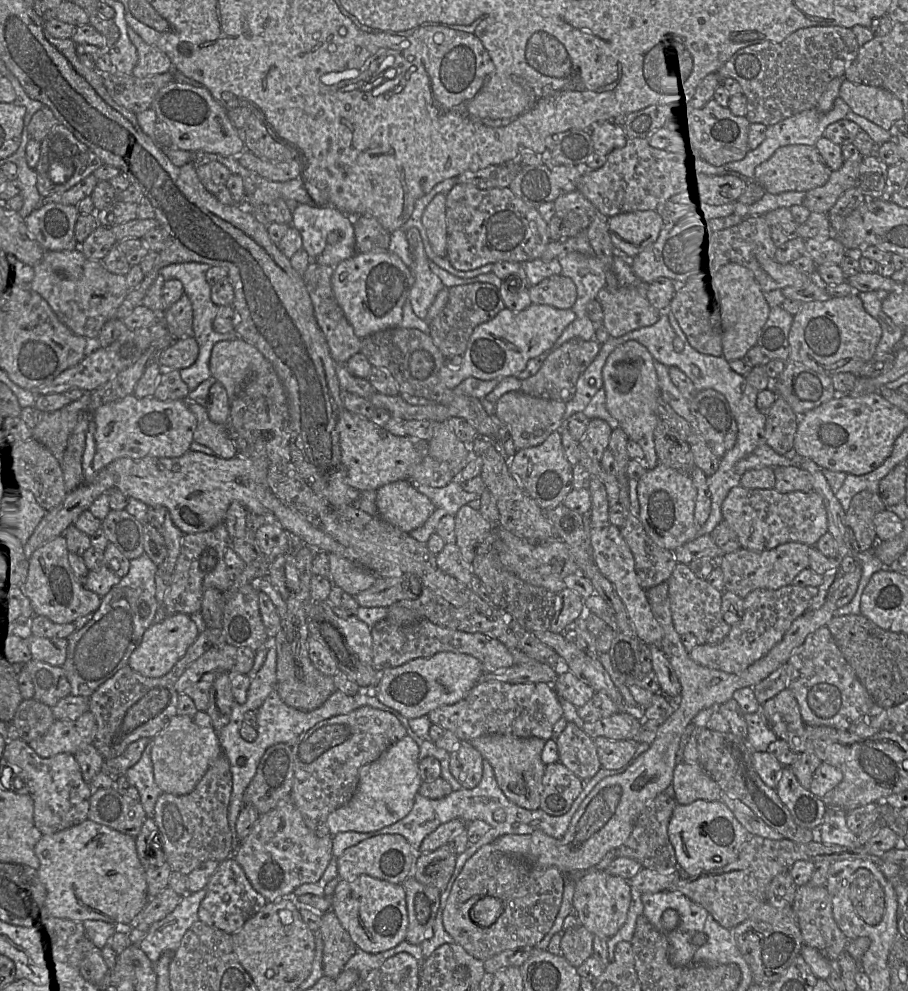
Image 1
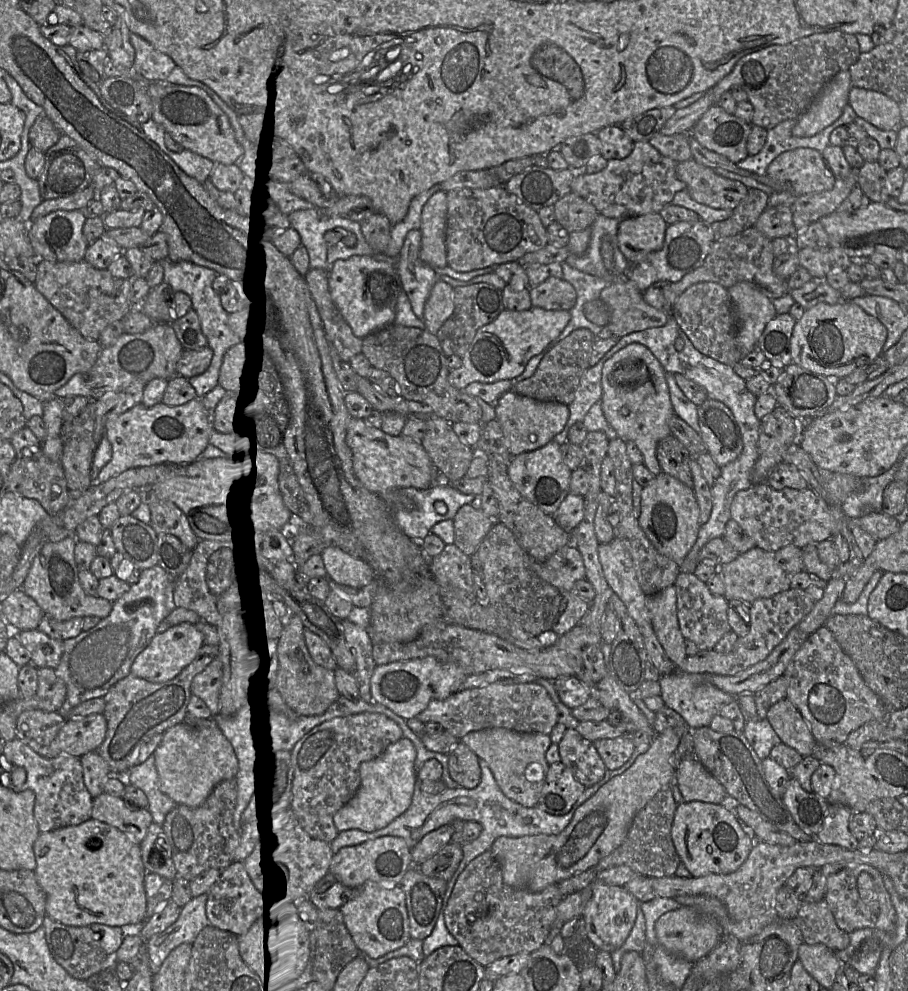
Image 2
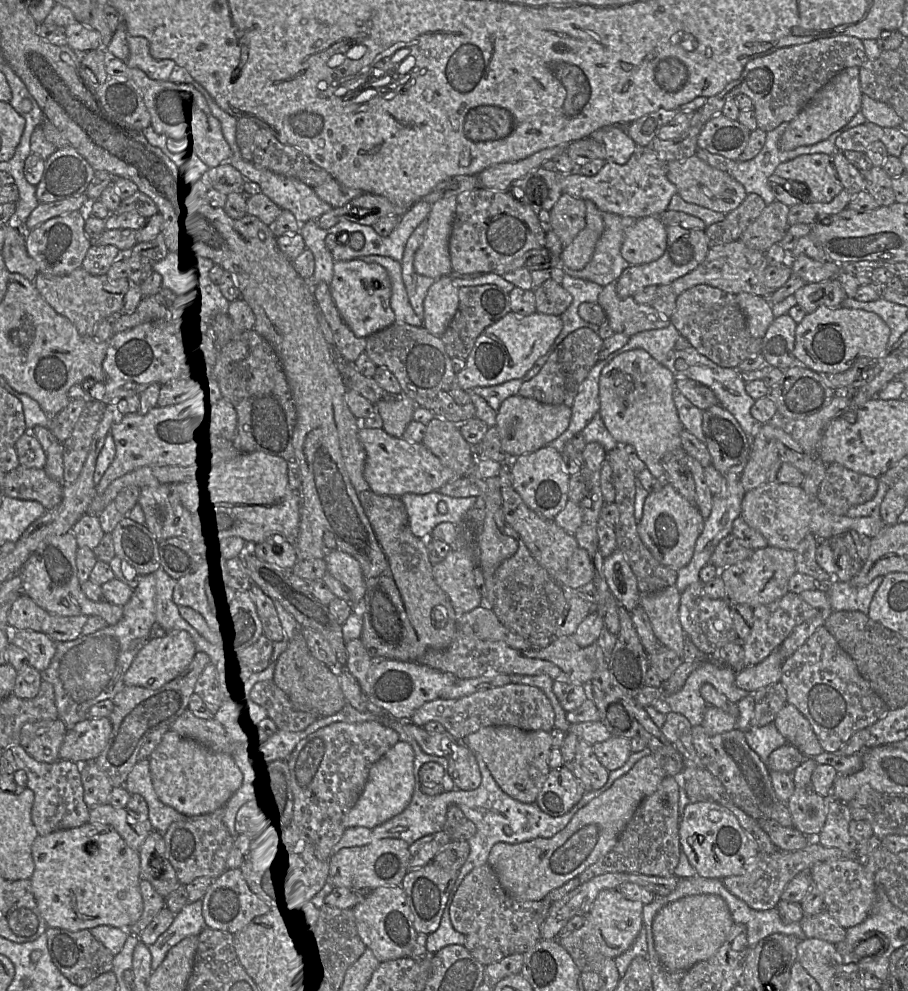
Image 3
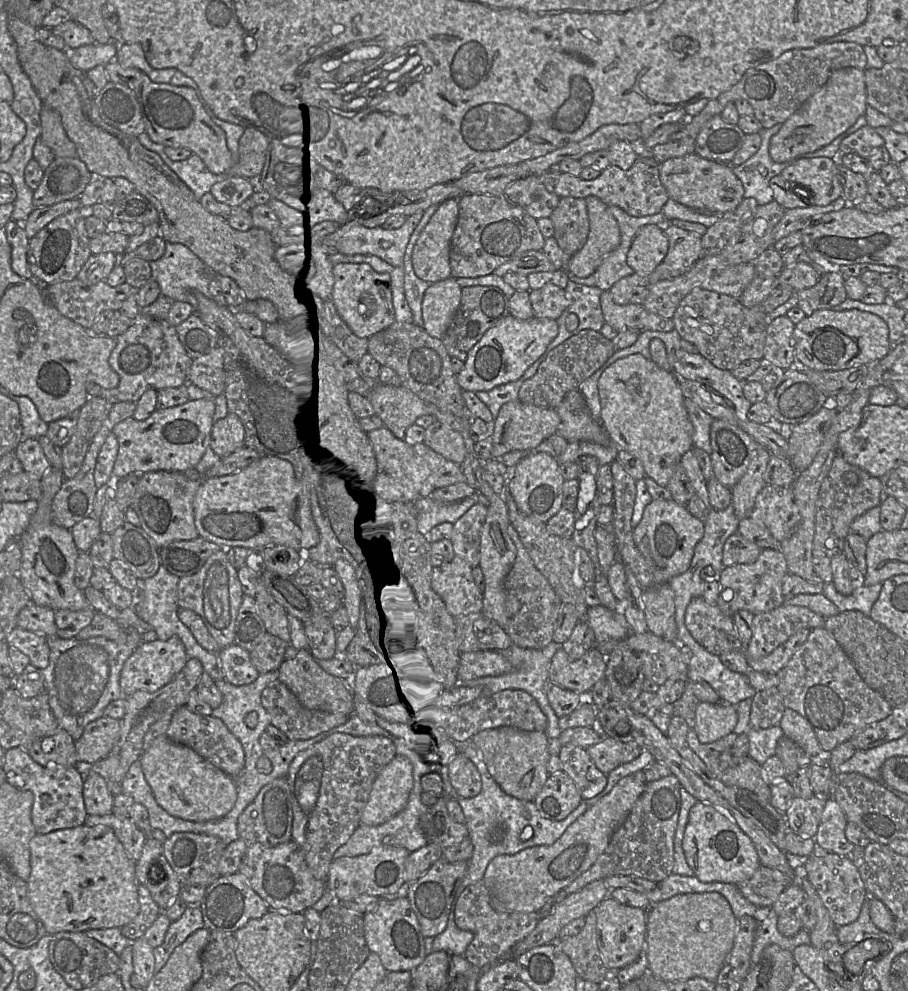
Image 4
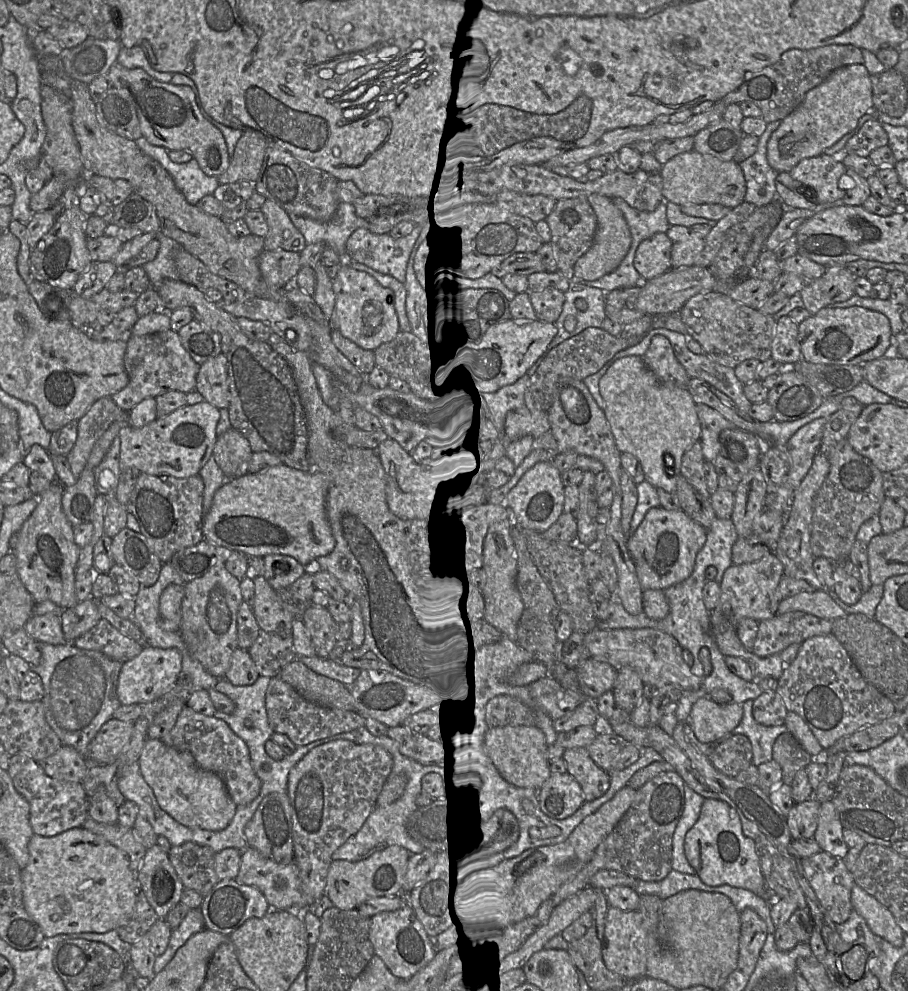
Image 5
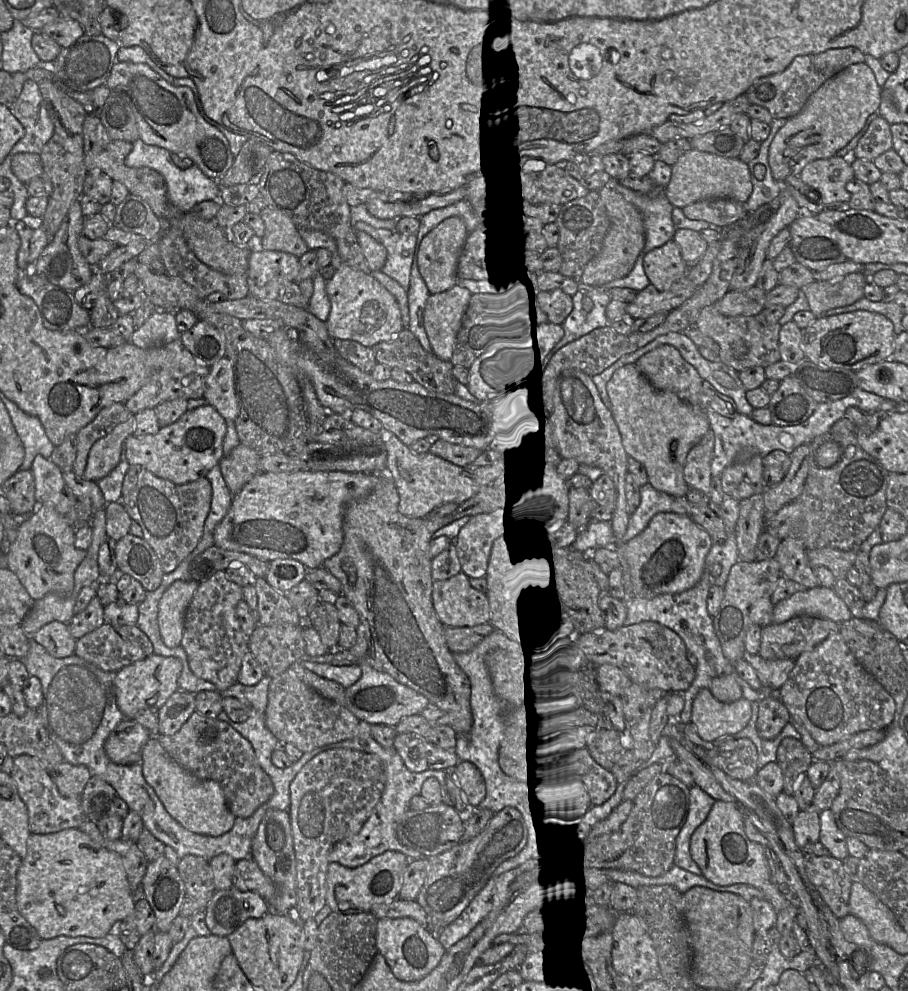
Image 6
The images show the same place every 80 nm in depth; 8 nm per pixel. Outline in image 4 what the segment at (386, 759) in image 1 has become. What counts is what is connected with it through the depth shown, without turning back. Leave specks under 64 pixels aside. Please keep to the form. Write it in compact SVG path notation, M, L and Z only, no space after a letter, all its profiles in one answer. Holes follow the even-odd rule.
M396 755L375 779L360 824L377 826L390 820L405 807L412 787L412 763Z

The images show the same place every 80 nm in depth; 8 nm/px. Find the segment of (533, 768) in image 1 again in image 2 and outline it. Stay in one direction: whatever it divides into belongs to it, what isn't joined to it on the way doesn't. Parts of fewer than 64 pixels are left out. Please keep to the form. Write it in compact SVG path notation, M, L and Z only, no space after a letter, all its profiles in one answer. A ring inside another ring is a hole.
M488 728L470 732L459 742L468 746L488 764L498 787L507 798L524 807L537 806L549 768L545 756L552 744L550 736L517 733L502 728Z

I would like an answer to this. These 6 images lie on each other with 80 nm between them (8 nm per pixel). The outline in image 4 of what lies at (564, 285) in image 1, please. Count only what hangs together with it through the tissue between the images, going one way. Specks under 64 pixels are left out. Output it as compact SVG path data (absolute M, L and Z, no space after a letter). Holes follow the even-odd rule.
M550 283L539 289L530 290L530 301L535 317L554 320L573 303L565 289Z

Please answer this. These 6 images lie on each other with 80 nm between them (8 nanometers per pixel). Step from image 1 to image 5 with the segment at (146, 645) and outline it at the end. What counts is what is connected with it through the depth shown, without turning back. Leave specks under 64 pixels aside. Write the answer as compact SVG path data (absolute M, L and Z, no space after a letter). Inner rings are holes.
M152 646L125 662L118 678L117 696L122 705L143 704L170 692L182 674L182 654L176 648L162 649Z

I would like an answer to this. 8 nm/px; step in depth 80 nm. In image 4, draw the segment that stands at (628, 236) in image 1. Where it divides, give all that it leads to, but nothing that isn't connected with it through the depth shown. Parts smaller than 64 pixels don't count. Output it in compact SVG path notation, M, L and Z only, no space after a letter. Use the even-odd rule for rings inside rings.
M647 224L634 237L627 253L627 263L639 275L649 275L668 253L669 240L664 226Z

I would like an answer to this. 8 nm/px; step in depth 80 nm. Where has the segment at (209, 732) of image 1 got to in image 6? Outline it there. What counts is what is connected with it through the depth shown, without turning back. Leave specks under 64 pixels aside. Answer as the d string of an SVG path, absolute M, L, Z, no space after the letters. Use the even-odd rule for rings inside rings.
M152 735L142 751L143 776L154 789L166 811L185 829L195 834L217 837L229 832L236 817L229 810L221 785L214 780L201 780L184 770Z

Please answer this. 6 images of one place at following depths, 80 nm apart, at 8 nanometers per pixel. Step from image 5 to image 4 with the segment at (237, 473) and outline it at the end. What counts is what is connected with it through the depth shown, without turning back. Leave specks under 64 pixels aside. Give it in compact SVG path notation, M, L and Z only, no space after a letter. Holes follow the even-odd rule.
M228 413L214 422L211 431L210 447L220 457L225 457L244 447L244 427L239 417Z

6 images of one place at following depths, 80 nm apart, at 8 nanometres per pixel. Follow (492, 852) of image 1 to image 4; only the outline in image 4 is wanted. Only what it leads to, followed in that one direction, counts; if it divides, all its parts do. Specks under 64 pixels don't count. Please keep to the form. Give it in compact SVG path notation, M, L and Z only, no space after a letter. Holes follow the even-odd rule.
M483 880L466 886L454 906L454 921L461 930L471 931L473 940L464 956L473 965L487 969L490 965L503 960L511 949L525 939L540 921L538 912L498 912L491 905L490 894Z

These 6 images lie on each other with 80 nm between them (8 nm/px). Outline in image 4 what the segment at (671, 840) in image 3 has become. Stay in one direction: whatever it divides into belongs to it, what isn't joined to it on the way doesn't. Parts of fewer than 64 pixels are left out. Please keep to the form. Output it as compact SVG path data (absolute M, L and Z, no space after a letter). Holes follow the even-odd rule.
M673 774L647 783L643 793L634 804L626 820L613 833L605 851L588 870L583 872L565 888L567 894L577 892L591 882L603 880L606 877L614 875L636 876L659 883L673 873L674 836L681 807L681 787L679 780Z

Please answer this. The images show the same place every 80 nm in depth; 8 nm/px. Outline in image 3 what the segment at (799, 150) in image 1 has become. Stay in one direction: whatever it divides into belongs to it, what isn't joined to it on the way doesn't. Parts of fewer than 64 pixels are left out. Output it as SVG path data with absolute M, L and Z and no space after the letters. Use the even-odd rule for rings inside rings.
M804 154L777 166L774 174L793 184L794 197L809 203L827 203L833 200L842 186L831 155Z

